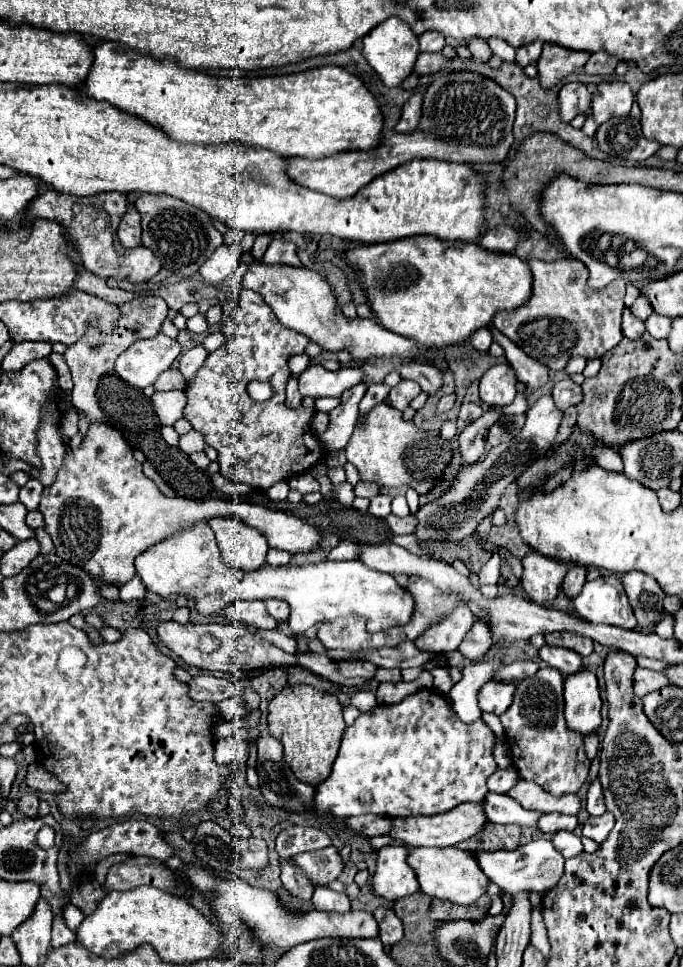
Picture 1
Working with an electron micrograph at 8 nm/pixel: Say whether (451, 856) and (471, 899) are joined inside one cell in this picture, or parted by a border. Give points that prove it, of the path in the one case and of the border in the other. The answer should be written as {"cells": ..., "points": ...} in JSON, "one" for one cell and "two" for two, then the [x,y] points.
{"cells":"one","points":[[467,885]]}

